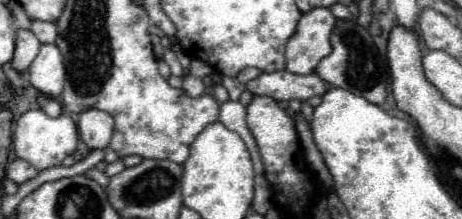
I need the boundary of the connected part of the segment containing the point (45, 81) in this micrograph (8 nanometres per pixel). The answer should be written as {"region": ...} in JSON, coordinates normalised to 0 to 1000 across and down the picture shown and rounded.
{"region":[[[93,196],[84,251],[63,306],[67,379],[84,425],[128,443],[141,379],[141,288],[119,196]]]}

